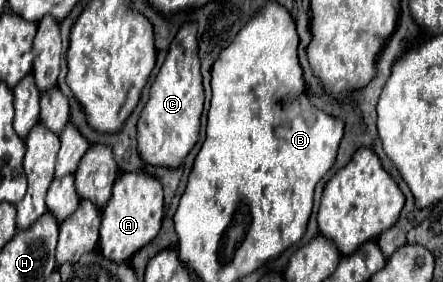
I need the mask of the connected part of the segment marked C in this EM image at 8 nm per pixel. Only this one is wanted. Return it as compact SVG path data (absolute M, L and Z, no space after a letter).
M186 23L170 43L168 57L152 83L150 99L138 119L138 155L150 165L178 169L198 141L204 89L196 43L196 23Z

